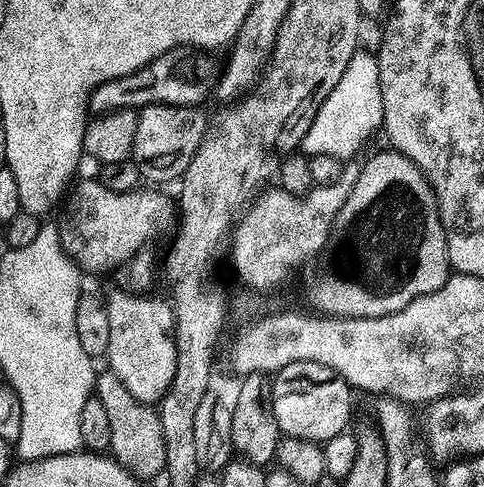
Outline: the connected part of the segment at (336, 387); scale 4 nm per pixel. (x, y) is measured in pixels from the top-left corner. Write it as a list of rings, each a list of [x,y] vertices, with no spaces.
[[[295,361],[295,365],[287,365],[283,370],[276,372],[271,382],[273,412],[282,436],[324,445],[331,437],[343,433],[350,426],[349,414],[353,411],[354,392],[344,379],[339,378],[331,369],[327,369],[327,365],[319,365],[315,361]]]

